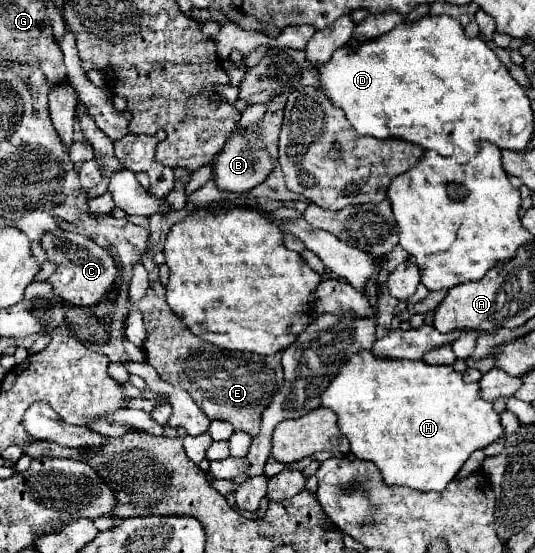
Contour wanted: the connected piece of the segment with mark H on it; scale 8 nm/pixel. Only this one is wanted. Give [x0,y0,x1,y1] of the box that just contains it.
[322,352,504,492]

